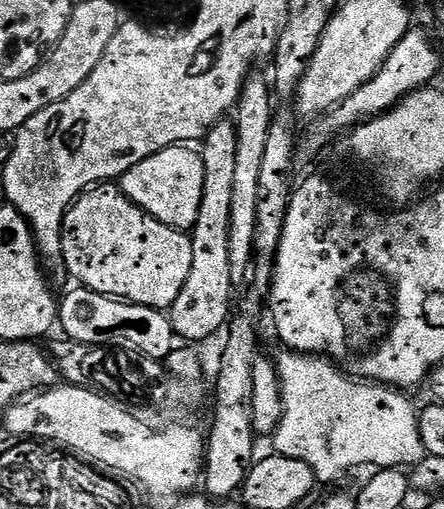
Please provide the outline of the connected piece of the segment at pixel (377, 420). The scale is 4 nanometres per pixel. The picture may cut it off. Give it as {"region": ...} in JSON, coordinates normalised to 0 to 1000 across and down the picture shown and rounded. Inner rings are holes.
{"region":[[[635,688],[622,699],[622,721],[635,760],[635,819],[613,853],[615,886],[631,896],[667,900],[703,916],[709,945],[761,943],[795,919],[845,912],[845,921],[930,921],[964,890],[946,861],[944,804],[912,768],[865,754],[791,743],[741,703],[716,695]]]}

